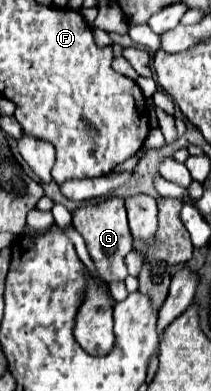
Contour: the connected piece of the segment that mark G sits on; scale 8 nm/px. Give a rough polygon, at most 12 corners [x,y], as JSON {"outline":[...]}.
{"outline":[[123,198],[73,212],[105,282],[123,282],[133,250]]}

